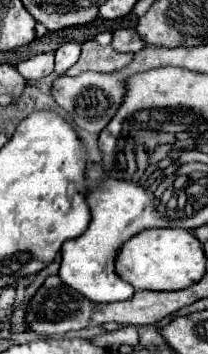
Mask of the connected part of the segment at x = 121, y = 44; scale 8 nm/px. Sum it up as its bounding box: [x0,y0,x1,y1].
[112,29,146,53]

